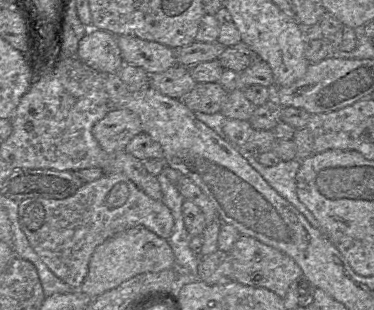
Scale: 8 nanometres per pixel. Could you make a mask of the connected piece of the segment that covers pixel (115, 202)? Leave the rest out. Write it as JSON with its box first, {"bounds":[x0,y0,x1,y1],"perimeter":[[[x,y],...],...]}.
{"bounds":[19,173,174,289],"perimeter":[[[105,173],[101,178],[84,183],[73,195],[64,199],[47,199],[47,198],[30,198],[25,199],[19,203],[19,223],[21,229],[25,233],[30,245],[34,249],[34,251],[39,255],[41,260],[48,266],[48,268],[63,282],[67,283],[74,289],[79,289],[87,276],[88,268],[89,268],[89,261],[91,256],[96,249],[97,246],[102,244],[105,240],[112,237],[116,233],[124,231],[126,229],[142,225],[148,230],[154,232],[156,235],[163,239],[168,239],[174,227],[174,218],[170,209],[162,202],[155,200],[148,196],[144,191],[142,191],[138,186],[130,180],[126,175],[123,173]]]}

